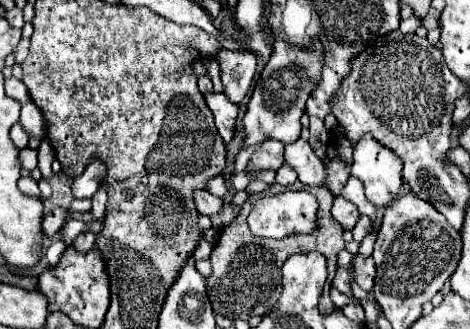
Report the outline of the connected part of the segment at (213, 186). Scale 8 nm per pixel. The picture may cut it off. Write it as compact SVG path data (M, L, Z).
M216 176L214 180L208 180L208 182L206 182L206 190L208 190L210 194L214 194L214 196L224 196L224 194L228 192L222 176Z

